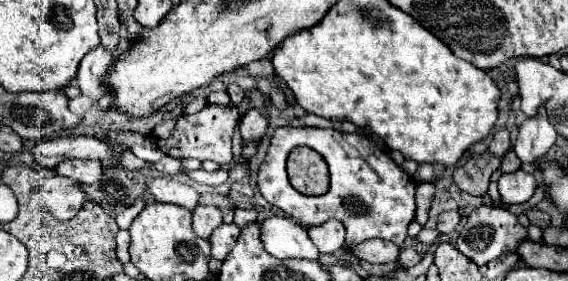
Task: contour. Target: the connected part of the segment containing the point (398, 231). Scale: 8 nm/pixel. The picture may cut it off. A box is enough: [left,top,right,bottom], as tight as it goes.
[259,128,415,248]

